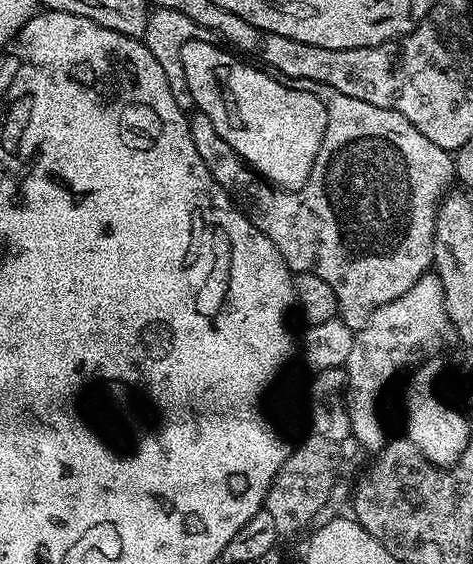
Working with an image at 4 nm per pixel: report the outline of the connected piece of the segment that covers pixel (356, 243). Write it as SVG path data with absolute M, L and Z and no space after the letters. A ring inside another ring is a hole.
M315 84L313 91L318 100L327 108L327 132L323 136L323 144L315 156L311 176L307 176L307 184L303 184L303 188L298 190L278 192L257 171L249 169L245 165L245 161L226 142L218 139L211 120L207 120L205 114L194 113L195 116L192 115L189 118L189 126L193 129L193 139L196 147L199 148L199 156L203 156L203 164L207 164L211 176L215 176L215 180L221 185L222 191L228 194L230 199L235 200L241 213L251 220L254 231L259 234L266 234L269 242L275 244L275 248L279 248L279 252L285 263L289 265L290 271L311 272L315 276L327 280L327 284L331 284L331 288L335 288L337 313L341 322L347 324L349 330L356 332L365 327L367 320L375 311L383 308L383 304L403 296L403 292L407 292L407 288L411 288L411 284L415 284L415 280L419 280L423 275L430 273L433 264L437 208L441 205L443 195L452 187L449 185L454 185L455 182L453 154L448 150L439 148L439 144L431 144L431 140L427 140L427 136L423 136L423 132L419 132L419 128L415 128L415 124L411 124L411 120L399 116L399 112L387 108L375 108L375 104L367 104L367 100L355 100L355 96L343 96L343 92L335 92L335 88L331 88L327 84Z

